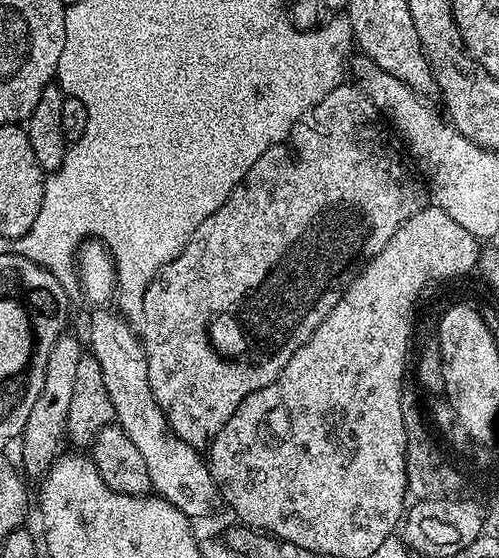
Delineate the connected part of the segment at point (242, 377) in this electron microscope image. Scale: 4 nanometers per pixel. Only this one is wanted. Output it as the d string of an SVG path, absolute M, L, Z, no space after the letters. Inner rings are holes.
M343 82L335 90L331 90L331 94L323 98L323 102L319 102L311 110L307 110L303 118L299 118L282 144L271 146L271 150L267 150L267 154L263 154L263 158L259 158L259 162L255 162L255 166L247 170L235 190L231 190L227 202L223 202L223 206L219 206L219 210L215 210L215 214L211 214L211 218L207 218L207 222L203 222L203 226L199 226L195 234L191 234L187 246L183 246L181 253L170 264L163 266L161 273L147 286L143 294L143 318L139 328L147 358L147 378L151 382L151 394L155 394L155 402L163 410L169 429L185 444L198 450L204 449L215 438L215 434L223 430L227 418L235 414L243 398L255 394L255 390L263 390L263 386L271 386L271 382L279 378L283 366L291 362L291 354L295 354L295 350L299 350L299 346L303 346L303 342L307 342L307 338L311 338L311 334L319 330L319 322L323 322L323 318L327 318L327 314L331 314L331 310L339 302L345 285L351 279L348 268L356 260L368 262L376 252L383 250L395 230L403 222L407 222L407 218L419 214L419 210L430 203L431 193L426 181L418 175L414 165L403 155L402 149L397 149L389 141L388 131L390 129L380 110L369 101L364 91L357 86L352 88L349 82Z

